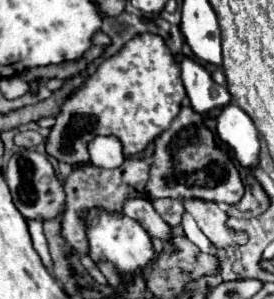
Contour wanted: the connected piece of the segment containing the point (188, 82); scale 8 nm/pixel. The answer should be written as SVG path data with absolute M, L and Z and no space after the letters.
M183 58L181 62L181 78L187 90L187 96L191 100L191 108L195 112L211 112L213 108L225 106L231 100L231 94L227 88L215 84L211 80L211 74L195 64L189 58Z

